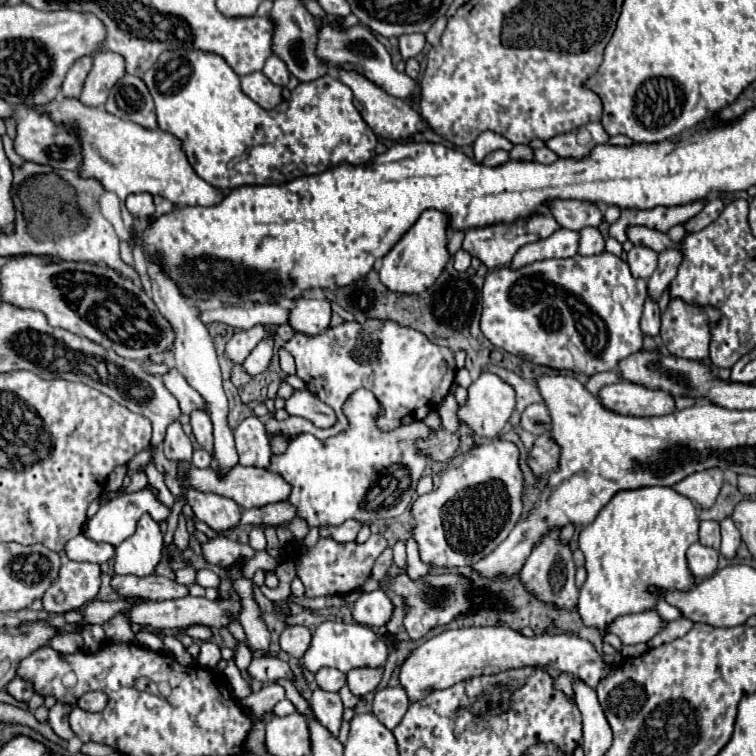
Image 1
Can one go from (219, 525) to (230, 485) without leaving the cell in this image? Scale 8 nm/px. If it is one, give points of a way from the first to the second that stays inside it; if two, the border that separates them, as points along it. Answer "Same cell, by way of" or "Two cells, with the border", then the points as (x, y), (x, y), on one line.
Two cells, with the border (183, 488), (196, 488), (203, 492), (212, 492), (229, 497), (242, 510)

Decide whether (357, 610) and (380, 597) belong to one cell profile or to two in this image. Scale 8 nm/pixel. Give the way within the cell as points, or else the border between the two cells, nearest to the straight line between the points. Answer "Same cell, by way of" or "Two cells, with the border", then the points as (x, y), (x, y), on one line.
Same cell, by way of (360, 606)

